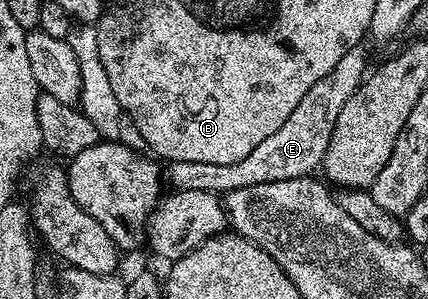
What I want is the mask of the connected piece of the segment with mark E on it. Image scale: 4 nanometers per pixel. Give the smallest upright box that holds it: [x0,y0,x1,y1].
[168,45,367,195]

